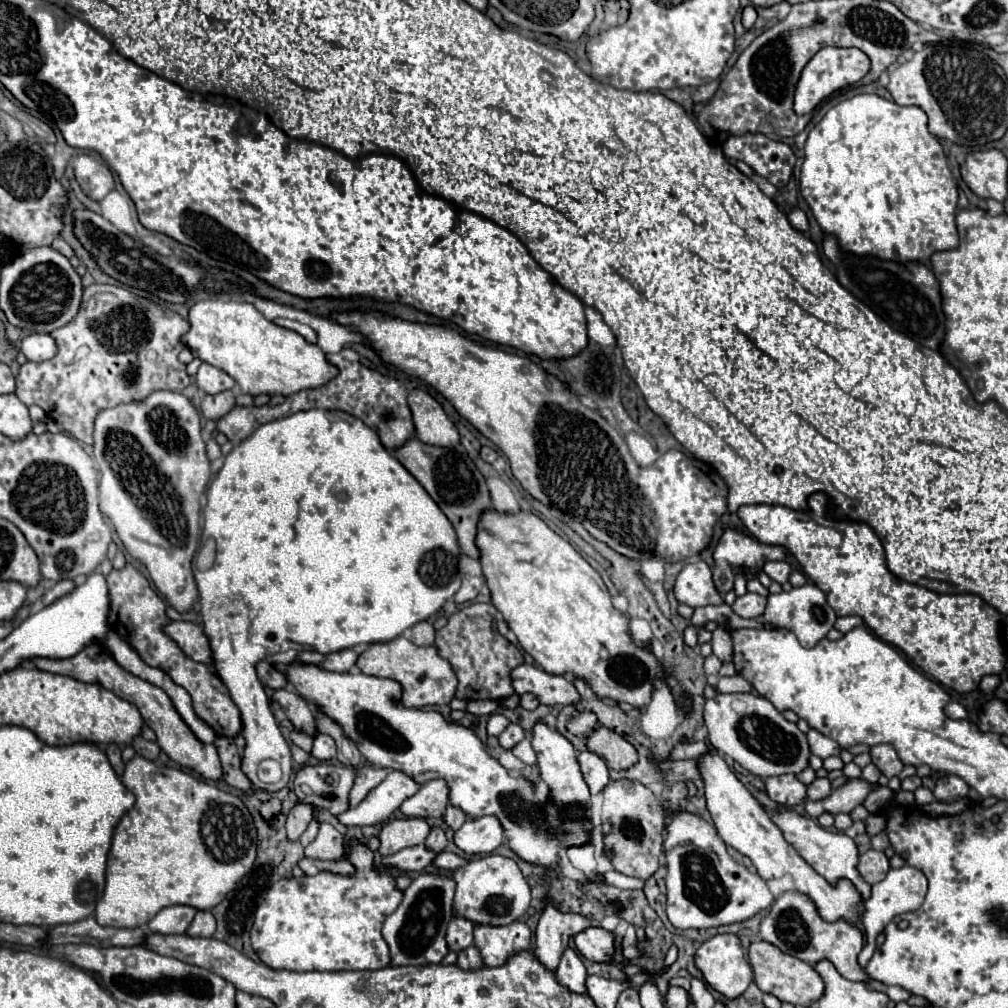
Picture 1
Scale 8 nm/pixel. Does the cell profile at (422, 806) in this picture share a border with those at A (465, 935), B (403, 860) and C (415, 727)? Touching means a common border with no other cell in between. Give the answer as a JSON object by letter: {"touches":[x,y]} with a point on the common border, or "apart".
{"A":"apart","B":"apart","C":{"touches":[435,779]}}

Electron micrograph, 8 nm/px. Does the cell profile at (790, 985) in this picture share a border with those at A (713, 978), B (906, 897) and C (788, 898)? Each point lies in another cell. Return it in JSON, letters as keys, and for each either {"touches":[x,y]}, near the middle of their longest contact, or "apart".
{"A":{"touches":[750,966]},"B":"apart","C":{"touches":[785,952]}}

